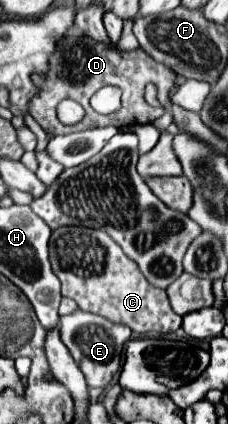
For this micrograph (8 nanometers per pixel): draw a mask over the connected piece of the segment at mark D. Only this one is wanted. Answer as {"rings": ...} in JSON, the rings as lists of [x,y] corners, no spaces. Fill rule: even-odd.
{"rings":[[[65,36],[65,40],[61,40],[61,44],[57,44],[57,52],[53,52],[53,60],[49,60],[49,72],[45,72],[45,80],[41,80],[41,76],[33,76],[33,80],[37,80],[37,84],[41,84],[41,92],[37,92],[37,96],[33,96],[33,100],[29,102],[29,114],[39,122],[39,126],[47,132],[47,134],[69,134],[69,132],[77,132],[77,130],[87,130],[87,128],[97,128],[97,126],[133,126],[133,124],[151,124],[155,122],[163,112],[165,112],[165,104],[169,102],[169,90],[173,86],[175,74],[165,68],[163,64],[157,64],[145,50],[135,48],[131,52],[121,52],[117,48],[117,44],[101,44],[97,40],[89,40],[89,36]],[[147,84],[155,84],[157,86],[157,100],[159,100],[159,108],[153,108],[145,102],[145,86]],[[103,86],[119,86],[123,90],[123,106],[117,114],[97,114],[91,106],[89,106],[89,98]],[[63,98],[71,98],[77,100],[79,104],[83,104],[85,108],[85,118],[83,122],[75,124],[75,126],[65,126],[59,122],[57,118],[57,104]]]}

